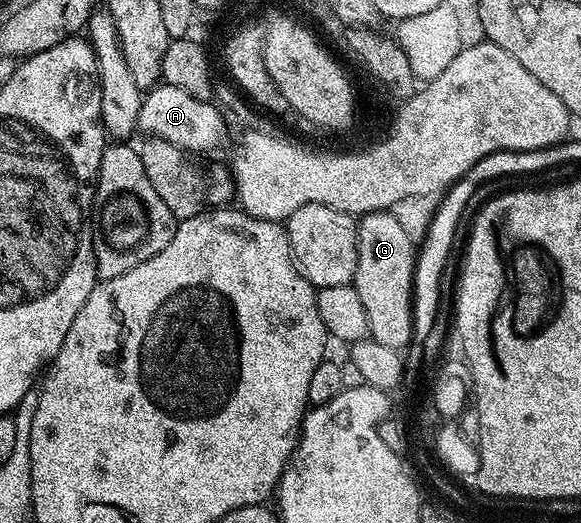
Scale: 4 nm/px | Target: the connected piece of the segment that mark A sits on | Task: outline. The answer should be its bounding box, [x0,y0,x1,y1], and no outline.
[138,83,223,155]

